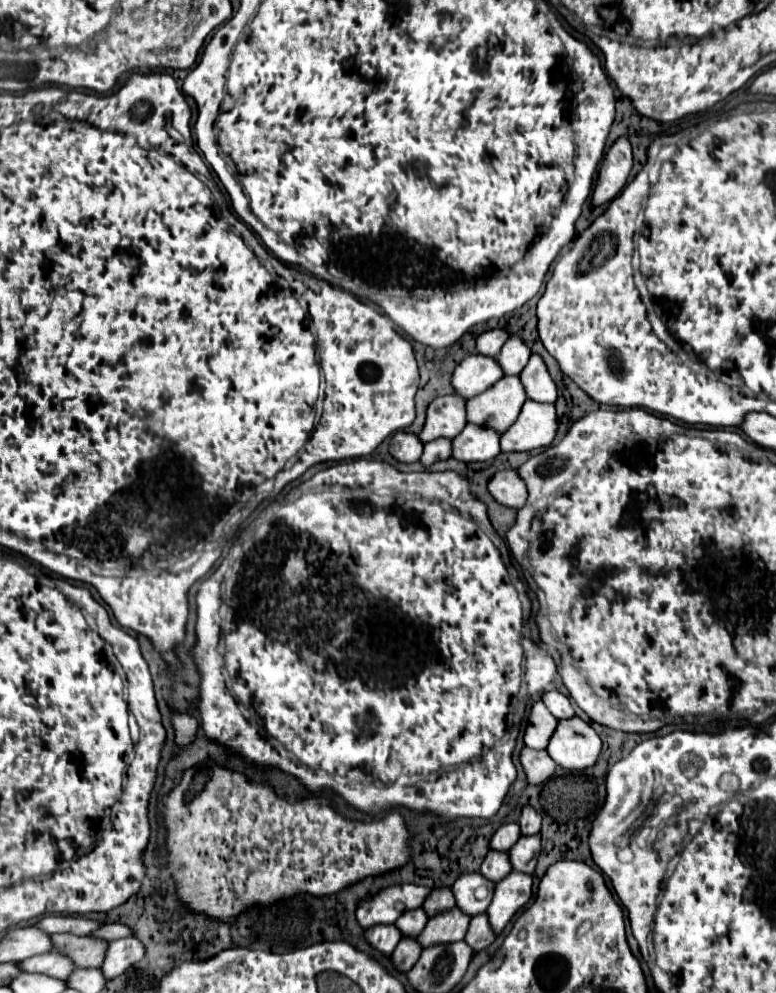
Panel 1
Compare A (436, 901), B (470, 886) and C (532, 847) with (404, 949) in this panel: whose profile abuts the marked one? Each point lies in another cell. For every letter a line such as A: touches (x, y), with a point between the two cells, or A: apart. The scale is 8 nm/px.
A: apart
B: apart
C: apart

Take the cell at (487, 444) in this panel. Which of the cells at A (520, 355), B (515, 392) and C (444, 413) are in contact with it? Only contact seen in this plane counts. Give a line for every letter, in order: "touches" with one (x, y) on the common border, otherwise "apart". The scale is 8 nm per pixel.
A: apart
B: touches (485, 426)
C: touches (460, 432)

